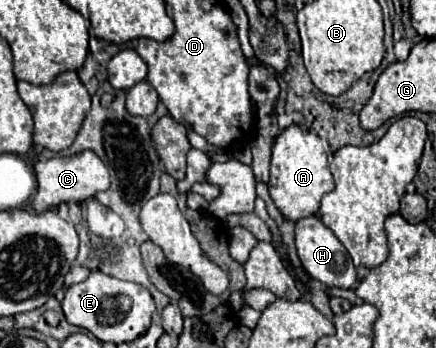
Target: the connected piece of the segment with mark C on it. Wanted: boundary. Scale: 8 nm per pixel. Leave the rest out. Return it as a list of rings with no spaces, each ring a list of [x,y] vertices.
[[[82,151],[72,157],[54,157],[48,161],[40,161],[34,165],[34,171],[38,179],[38,193],[32,201],[36,213],[56,207],[58,203],[82,203],[84,199],[94,197],[98,191],[106,191],[110,187],[108,167],[92,151]]]

